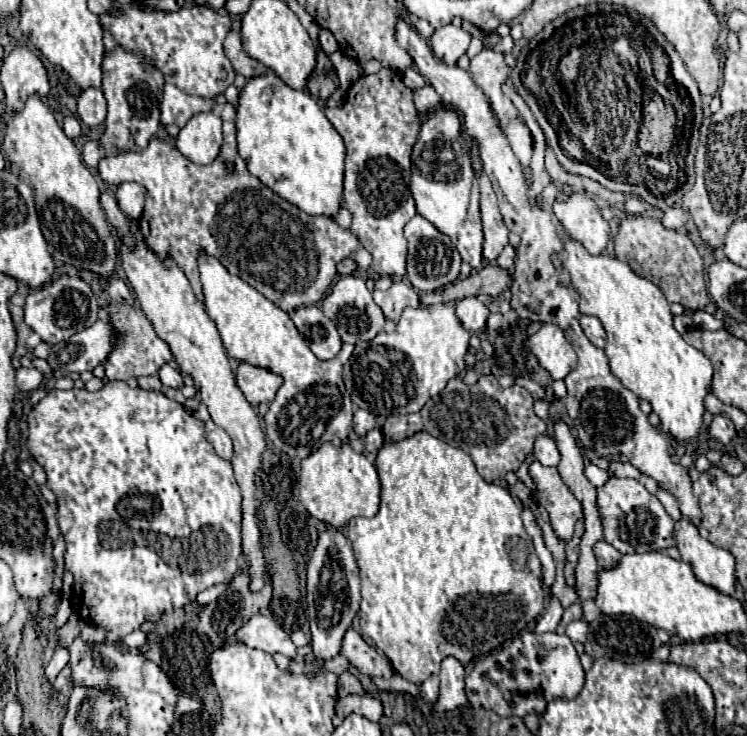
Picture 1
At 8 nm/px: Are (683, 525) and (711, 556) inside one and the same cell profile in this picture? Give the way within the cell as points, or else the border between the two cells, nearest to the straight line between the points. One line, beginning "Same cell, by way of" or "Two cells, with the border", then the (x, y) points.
Same cell, by way of (695, 543)

